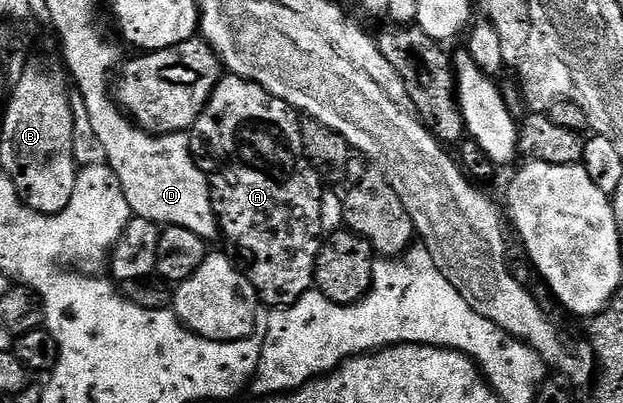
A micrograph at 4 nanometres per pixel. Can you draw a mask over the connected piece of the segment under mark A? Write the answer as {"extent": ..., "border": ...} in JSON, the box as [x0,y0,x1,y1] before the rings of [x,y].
{"extent":[188,73,324,307],"border":[[[227,73],[218,82],[188,137],[190,151],[210,182],[221,237],[238,249],[241,269],[252,288],[256,288],[259,299],[265,305],[267,302],[267,307],[291,306],[314,286],[314,269],[324,241],[320,224],[324,183],[306,158],[299,115],[294,107],[272,96],[260,84]]]}

